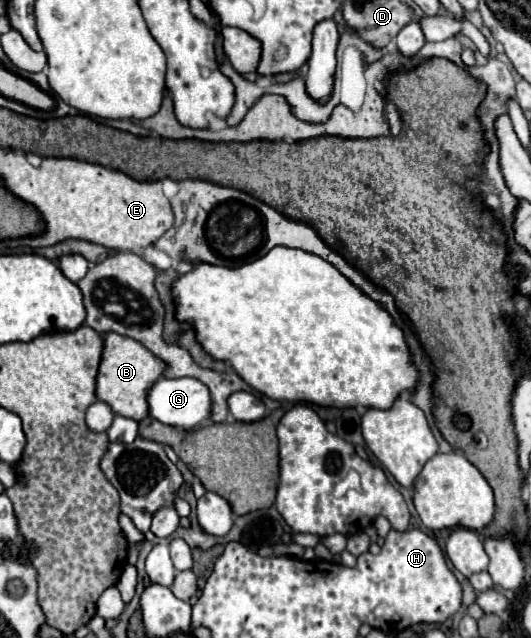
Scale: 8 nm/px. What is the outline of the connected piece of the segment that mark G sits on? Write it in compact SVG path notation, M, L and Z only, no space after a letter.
M161 377L161 379L157 379L147 391L147 403L149 403L151 417L155 417L157 421L161 421L165 425L183 427L183 429L191 429L191 427L199 425L201 421L209 419L209 415L211 415L211 399L209 399L207 387L201 381L191 379L191 377L183 377L183 379Z

